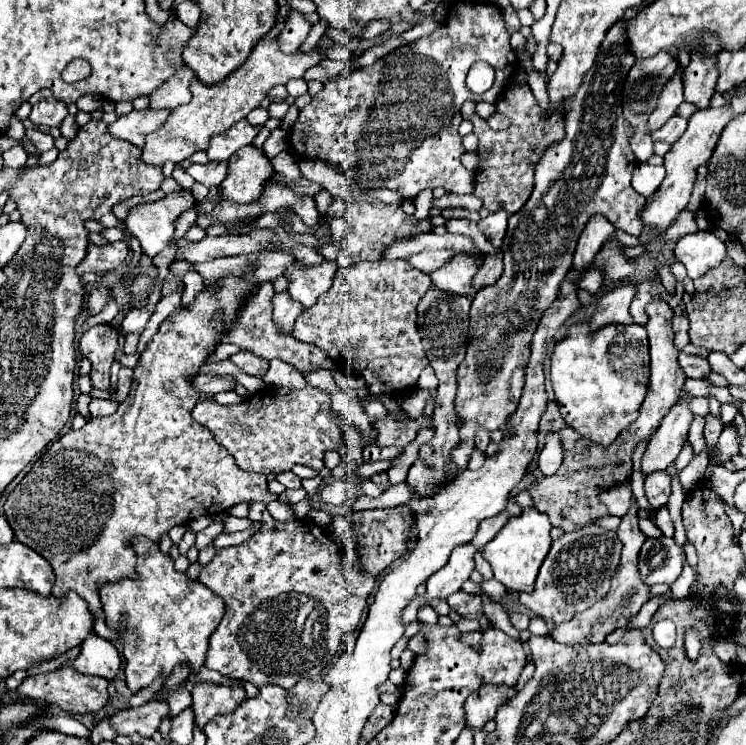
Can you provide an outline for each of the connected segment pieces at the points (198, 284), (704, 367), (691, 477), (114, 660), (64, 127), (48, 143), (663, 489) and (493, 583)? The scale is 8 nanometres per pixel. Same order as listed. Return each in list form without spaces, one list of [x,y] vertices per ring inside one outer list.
[[[188,271],[188,273],[184,275],[182,307],[184,307],[184,309],[188,309],[188,307],[194,303],[196,295],[198,295],[202,289],[204,289],[204,281],[202,281],[202,277],[200,277],[196,271]]]
[[[680,353],[678,355],[678,363],[684,369],[684,373],[690,375],[690,377],[694,377],[694,379],[704,379],[710,373],[710,365],[702,357],[694,357],[694,355]]]
[[[704,449],[695,455],[691,462],[680,471],[679,480],[681,485],[689,485],[689,490],[695,488],[704,479],[704,473],[709,465],[708,452]]]
[[[92,631],[80,645],[78,657],[68,659],[62,667],[72,667],[84,675],[114,679],[120,669],[120,653],[108,639],[102,639]]]
[[[68,115],[68,117],[62,121],[62,125],[60,125],[60,133],[62,133],[66,139],[74,139],[74,137],[76,137],[76,133],[78,133],[78,125],[76,125],[74,117]]]
[[[30,129],[26,133],[26,137],[32,141],[32,145],[38,149],[38,153],[44,153],[44,151],[48,151],[48,149],[54,147],[54,137],[48,135],[48,133],[42,133],[38,129]]]
[[[666,471],[650,473],[646,477],[644,489],[646,489],[646,497],[648,497],[648,501],[652,503],[654,509],[666,505],[668,497],[670,497],[670,475]]]
[[[482,579],[480,581],[480,587],[486,591],[486,595],[488,597],[492,597],[494,601],[502,601],[504,599],[504,595],[506,595],[506,587],[502,585],[502,583],[498,583],[496,579]]]

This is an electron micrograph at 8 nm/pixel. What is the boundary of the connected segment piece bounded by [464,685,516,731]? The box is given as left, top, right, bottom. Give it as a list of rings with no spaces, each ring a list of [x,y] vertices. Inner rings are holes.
[[[484,687],[480,691],[474,691],[464,705],[464,721],[468,729],[482,729],[490,719],[494,719],[498,705],[502,705],[508,697],[514,697],[514,687]]]

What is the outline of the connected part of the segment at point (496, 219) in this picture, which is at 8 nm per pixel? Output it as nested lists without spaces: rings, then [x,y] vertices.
[[[496,211],[496,213],[490,213],[486,219],[480,219],[478,229],[488,237],[488,241],[492,245],[500,247],[504,235],[506,235],[506,221],[508,221],[508,213]]]

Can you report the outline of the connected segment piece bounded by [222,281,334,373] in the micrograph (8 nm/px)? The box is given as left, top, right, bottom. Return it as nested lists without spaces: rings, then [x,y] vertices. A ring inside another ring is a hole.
[[[270,281],[258,285],[258,293],[254,293],[254,297],[250,297],[250,301],[246,301],[246,305],[242,305],[242,309],[238,309],[238,321],[234,321],[234,329],[230,329],[230,333],[226,333],[226,335],[222,333],[222,343],[234,343],[242,351],[250,351],[268,361],[274,357],[282,359],[282,361],[294,365],[300,373],[308,371],[310,365],[330,369],[334,363],[316,345],[302,343],[298,339],[294,339],[292,335],[280,333],[280,329],[274,325],[274,319],[272,319],[272,295],[274,295],[274,285]]]

